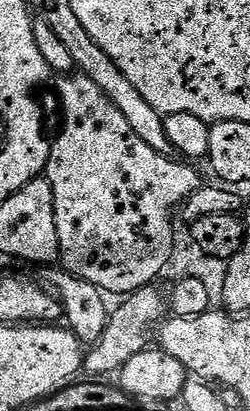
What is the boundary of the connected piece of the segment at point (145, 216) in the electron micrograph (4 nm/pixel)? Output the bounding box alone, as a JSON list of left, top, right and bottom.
[44,73,203,297]

